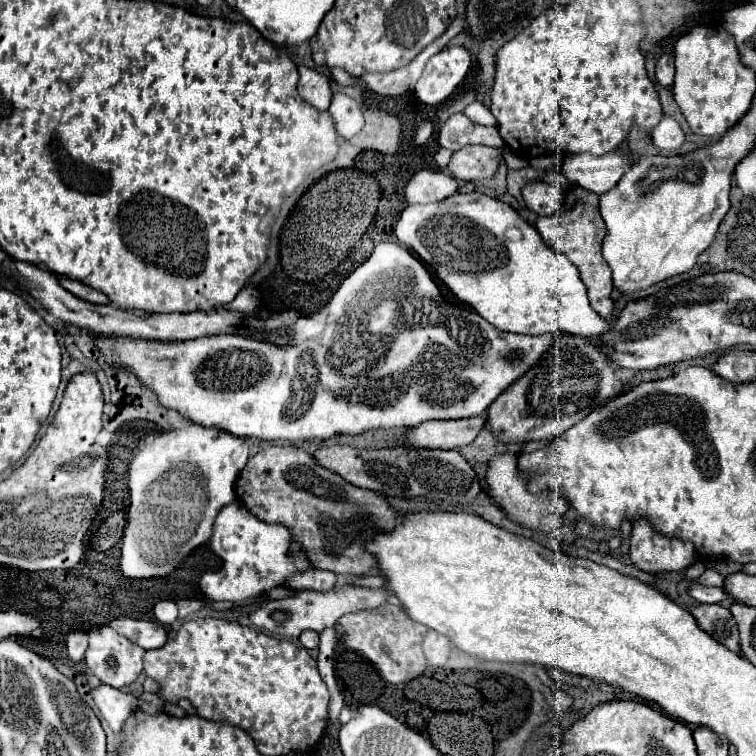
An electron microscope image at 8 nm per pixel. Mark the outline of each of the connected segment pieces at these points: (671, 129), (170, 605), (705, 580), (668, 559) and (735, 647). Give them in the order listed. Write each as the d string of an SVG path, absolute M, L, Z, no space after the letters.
M663 116L659 126L653 130L651 138L653 138L655 146L661 150L677 150L685 142L681 126L677 124L677 120L673 120L669 116Z
M161 600L161 602L155 604L153 614L155 614L157 622L169 626L169 624L173 624L173 618L179 616L179 608L177 608L177 604L173 600Z
M707 568L707 570L703 572L703 576L699 578L699 582L701 582L703 586L723 586L723 584L725 584L725 576L721 576L717 570Z
M639 520L633 524L629 558L643 572L679 572L695 562L695 550L691 542L653 534L649 524Z
M697 604L691 614L697 620L699 628L703 628L709 636L739 654L739 632L729 608L721 604Z

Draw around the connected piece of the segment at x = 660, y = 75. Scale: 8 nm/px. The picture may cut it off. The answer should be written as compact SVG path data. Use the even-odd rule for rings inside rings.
M663 52L659 58L657 58L657 80L661 86L671 86L673 84L673 74L675 74L675 68L673 68L673 54L671 52Z

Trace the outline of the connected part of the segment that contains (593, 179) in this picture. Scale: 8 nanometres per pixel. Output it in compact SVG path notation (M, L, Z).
M611 152L605 156L589 156L589 154L567 154L561 172L573 184L579 184L585 190L595 194L607 192L613 188L625 170L631 166L631 154Z

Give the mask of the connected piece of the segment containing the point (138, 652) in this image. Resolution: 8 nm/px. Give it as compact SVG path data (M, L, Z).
M99 626L89 632L89 648L85 652L85 666L91 674L95 674L103 684L113 688L123 688L135 682L143 670L143 654L145 650L125 636L117 634L109 626Z

